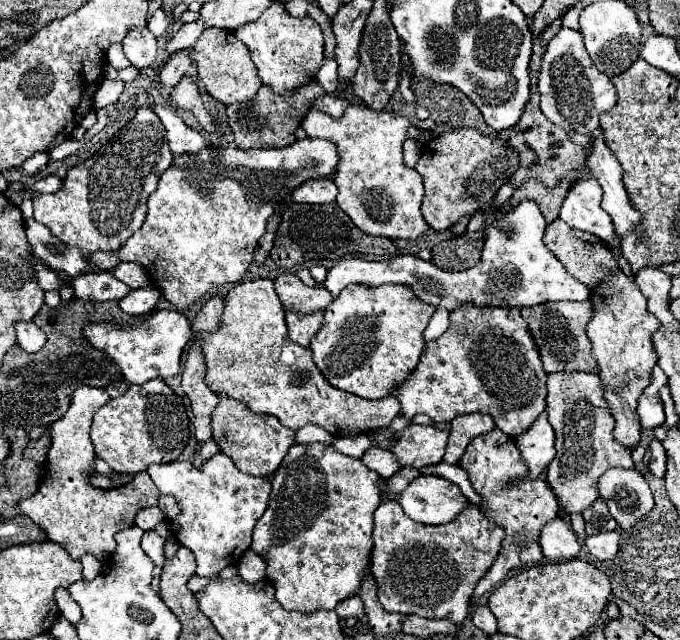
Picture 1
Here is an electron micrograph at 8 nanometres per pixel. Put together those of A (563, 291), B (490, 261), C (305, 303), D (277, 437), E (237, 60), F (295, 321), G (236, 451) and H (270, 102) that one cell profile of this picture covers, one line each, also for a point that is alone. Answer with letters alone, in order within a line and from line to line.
A B
C
D G
E
F
H

